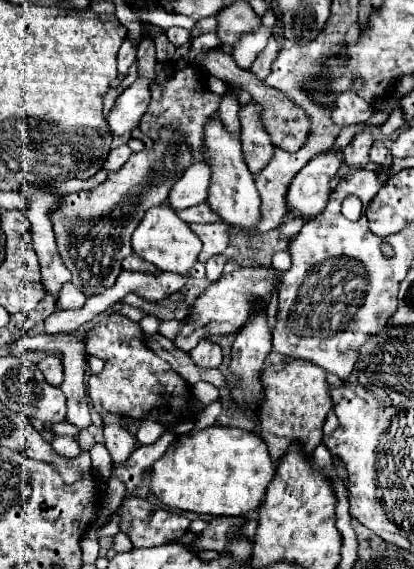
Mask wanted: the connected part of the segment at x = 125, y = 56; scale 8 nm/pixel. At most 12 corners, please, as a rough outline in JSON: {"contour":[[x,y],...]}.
{"contour":[[123,44],[119,50],[119,74],[125,76],[127,68],[135,62],[131,48]]}

